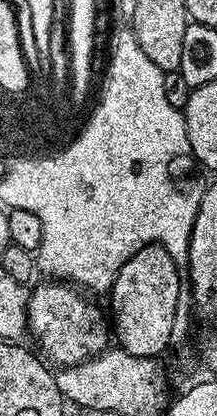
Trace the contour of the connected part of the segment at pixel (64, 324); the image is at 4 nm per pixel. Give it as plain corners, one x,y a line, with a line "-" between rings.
65,282
45,283
49,284
41,284
30,291
29,303
25,306
29,336
37,339
36,347
50,361
53,359
57,366
82,364
83,361
106,351
111,344
111,324
106,313
101,313
80,287
70,286

